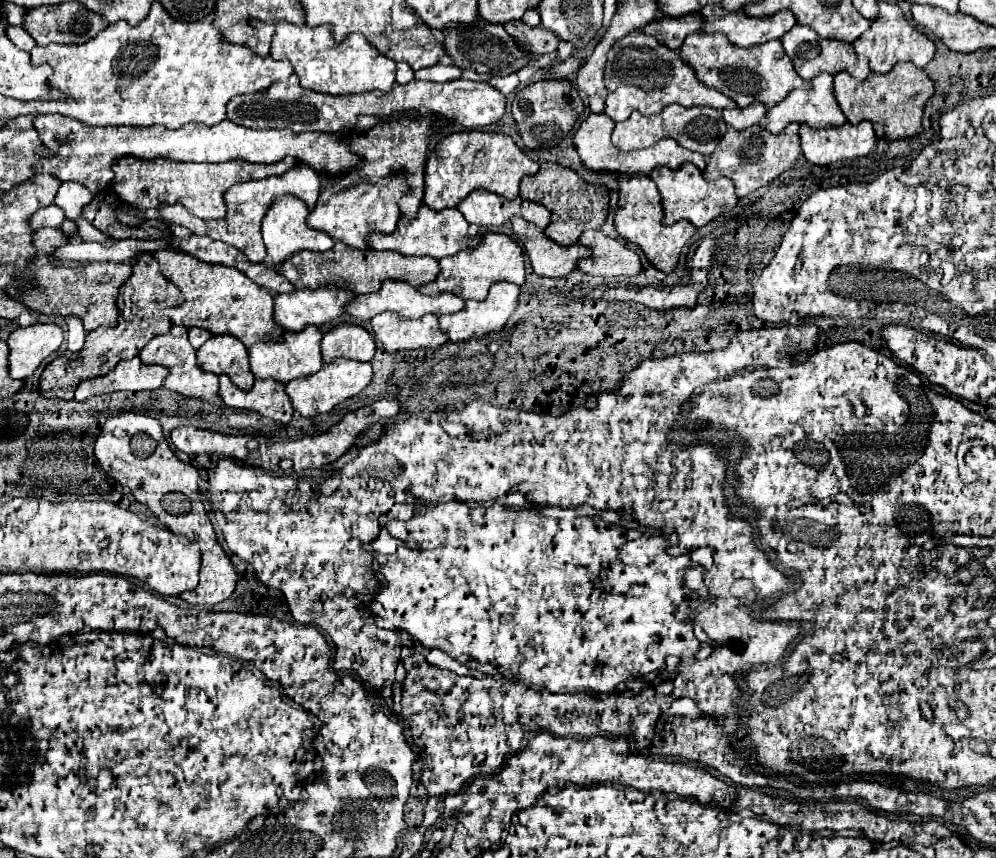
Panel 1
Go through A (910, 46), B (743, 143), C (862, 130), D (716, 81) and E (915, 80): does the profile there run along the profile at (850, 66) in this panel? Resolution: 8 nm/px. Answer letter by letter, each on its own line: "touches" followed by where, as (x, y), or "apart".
A: touches (861, 56)
B: apart
C: apart
D: touches (791, 62)
E: touches (852, 75)

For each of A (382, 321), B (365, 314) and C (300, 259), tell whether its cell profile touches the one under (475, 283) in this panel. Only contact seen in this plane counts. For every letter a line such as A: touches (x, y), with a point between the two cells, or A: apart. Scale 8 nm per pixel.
A: apart
B: touches (440, 292)
C: touches (435, 276)

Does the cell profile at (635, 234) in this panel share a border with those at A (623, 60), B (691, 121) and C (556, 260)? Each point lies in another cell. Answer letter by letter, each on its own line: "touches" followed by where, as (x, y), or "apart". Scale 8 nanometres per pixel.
A: apart
B: apart
C: apart

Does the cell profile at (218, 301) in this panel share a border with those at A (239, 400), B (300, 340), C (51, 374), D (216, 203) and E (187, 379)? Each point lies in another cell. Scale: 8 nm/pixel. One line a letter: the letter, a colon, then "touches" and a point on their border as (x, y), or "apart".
A: apart
B: touches (267, 340)
C: touches (180, 301)
D: apart
E: touches (181, 325)

